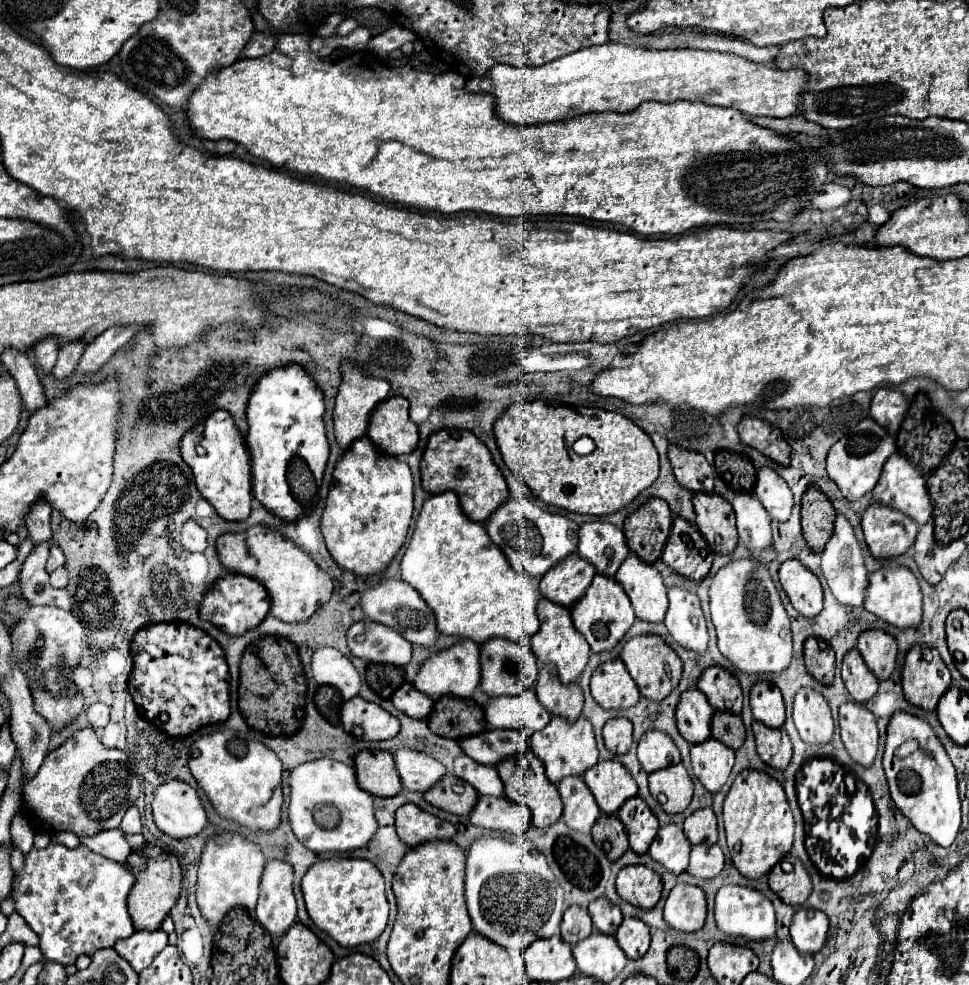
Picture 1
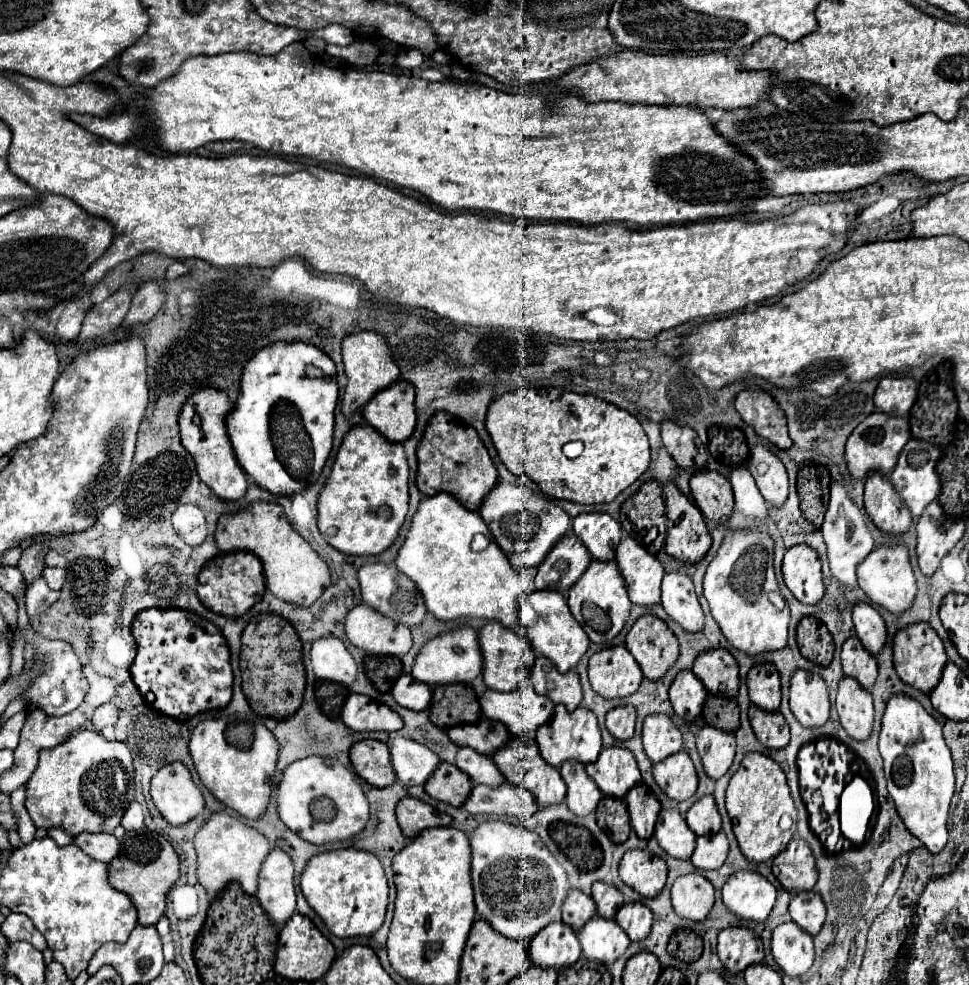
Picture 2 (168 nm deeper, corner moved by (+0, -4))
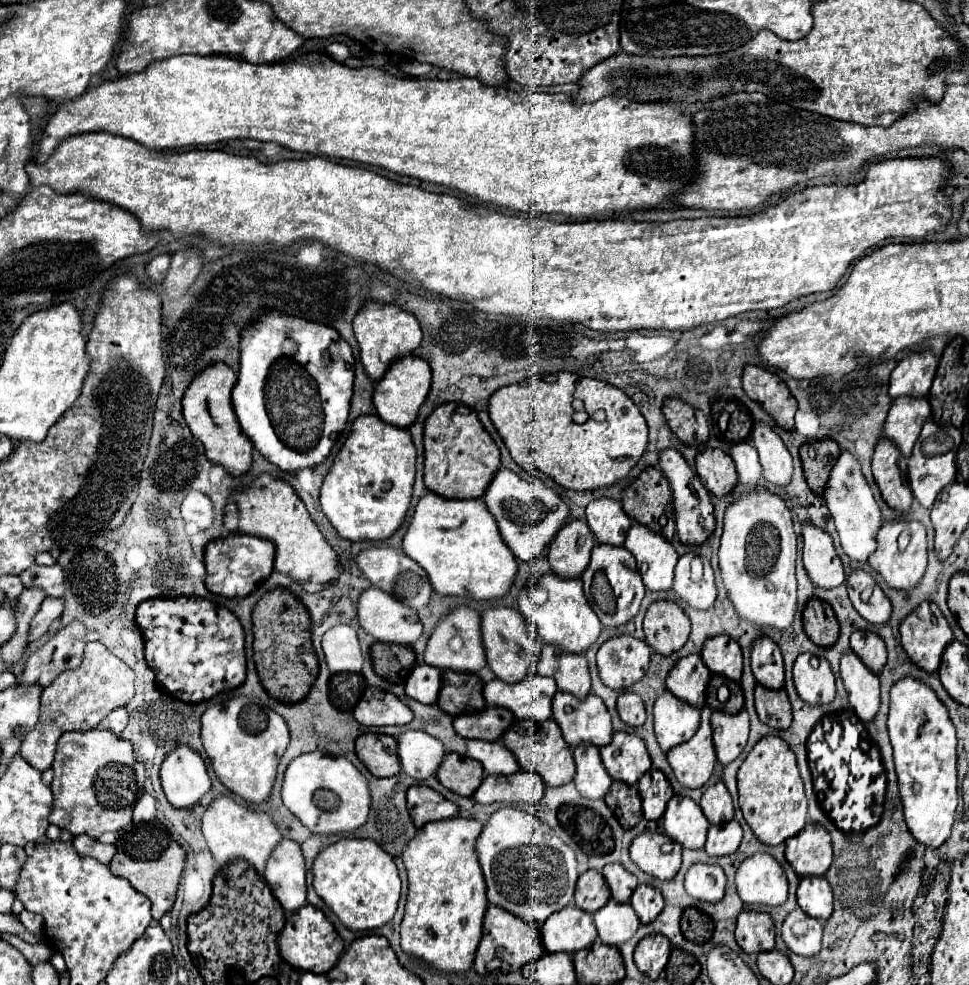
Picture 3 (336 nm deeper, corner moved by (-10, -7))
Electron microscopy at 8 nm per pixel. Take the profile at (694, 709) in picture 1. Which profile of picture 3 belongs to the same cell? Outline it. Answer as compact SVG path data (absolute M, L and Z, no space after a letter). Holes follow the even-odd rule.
M687 655L669 673L667 689L685 703L703 709L709 679L711 671L705 667L703 659L699 655Z

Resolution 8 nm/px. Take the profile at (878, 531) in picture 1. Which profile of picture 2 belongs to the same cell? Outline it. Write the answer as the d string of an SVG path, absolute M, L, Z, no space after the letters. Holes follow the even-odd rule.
M871 472L865 480L865 510L877 528L901 534L911 526L909 508L889 482L879 472Z

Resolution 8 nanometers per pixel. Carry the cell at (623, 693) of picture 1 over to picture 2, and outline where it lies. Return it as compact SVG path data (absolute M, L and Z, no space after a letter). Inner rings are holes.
M625 646L605 648L589 658L589 682L603 698L625 698L637 692L643 672Z

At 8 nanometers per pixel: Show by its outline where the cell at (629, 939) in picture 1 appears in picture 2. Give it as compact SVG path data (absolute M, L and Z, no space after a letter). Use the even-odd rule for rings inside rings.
M629 902L617 910L615 920L625 928L627 936L635 942L645 938L645 934L649 934L653 912L641 902Z

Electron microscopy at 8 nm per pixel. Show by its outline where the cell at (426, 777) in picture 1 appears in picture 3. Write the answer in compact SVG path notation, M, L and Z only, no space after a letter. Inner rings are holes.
M405 731L397 741L397 755L401 769L409 777L423 781L437 773L445 757L445 747L441 741L423 731Z

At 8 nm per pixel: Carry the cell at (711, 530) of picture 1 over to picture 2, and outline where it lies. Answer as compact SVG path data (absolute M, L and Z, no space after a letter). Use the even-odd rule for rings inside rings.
M697 470L691 476L691 496L707 520L727 522L733 510L733 490L725 476L713 470Z

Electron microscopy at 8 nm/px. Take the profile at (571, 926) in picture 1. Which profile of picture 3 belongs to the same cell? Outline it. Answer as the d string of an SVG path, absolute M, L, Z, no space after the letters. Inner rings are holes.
M587 871L579 877L577 889L575 889L575 905L583 909L585 913L595 913L609 901L609 889L605 885L605 879L595 873Z

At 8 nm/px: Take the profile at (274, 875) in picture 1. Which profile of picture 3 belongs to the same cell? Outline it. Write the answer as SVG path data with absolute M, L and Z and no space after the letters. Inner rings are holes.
M283 839L271 853L263 877L287 913L295 913L307 905L305 873L305 861L299 845Z

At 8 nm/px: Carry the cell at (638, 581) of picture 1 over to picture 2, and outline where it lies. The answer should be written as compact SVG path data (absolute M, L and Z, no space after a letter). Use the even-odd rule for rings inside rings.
M625 538L617 546L615 560L625 578L631 602L643 606L657 604L661 598L661 578L665 574L661 560L633 538Z

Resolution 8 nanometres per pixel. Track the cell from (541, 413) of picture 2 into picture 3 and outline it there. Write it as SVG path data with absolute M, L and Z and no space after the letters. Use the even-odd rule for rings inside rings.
M561 371L553 381L529 377L521 383L501 387L489 399L491 421L517 465L535 465L563 489L595 491L613 487L631 473L645 453L649 433L647 421L621 389L597 379L583 377L573 381L573 377L577 375ZM575 399L583 401L587 415L595 409L603 409L607 419L603 423L591 419L581 425L575 423Z

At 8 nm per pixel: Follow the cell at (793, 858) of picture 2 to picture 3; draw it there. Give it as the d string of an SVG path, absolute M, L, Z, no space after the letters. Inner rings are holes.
M807 825L799 835L785 841L785 857L799 877L821 877L831 865L831 837L821 825Z

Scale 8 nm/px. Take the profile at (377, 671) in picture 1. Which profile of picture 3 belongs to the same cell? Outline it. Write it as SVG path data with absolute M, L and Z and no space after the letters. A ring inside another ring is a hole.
M375 643L371 647L371 659L375 673L391 683L405 683L411 669L415 667L415 653L405 645Z

